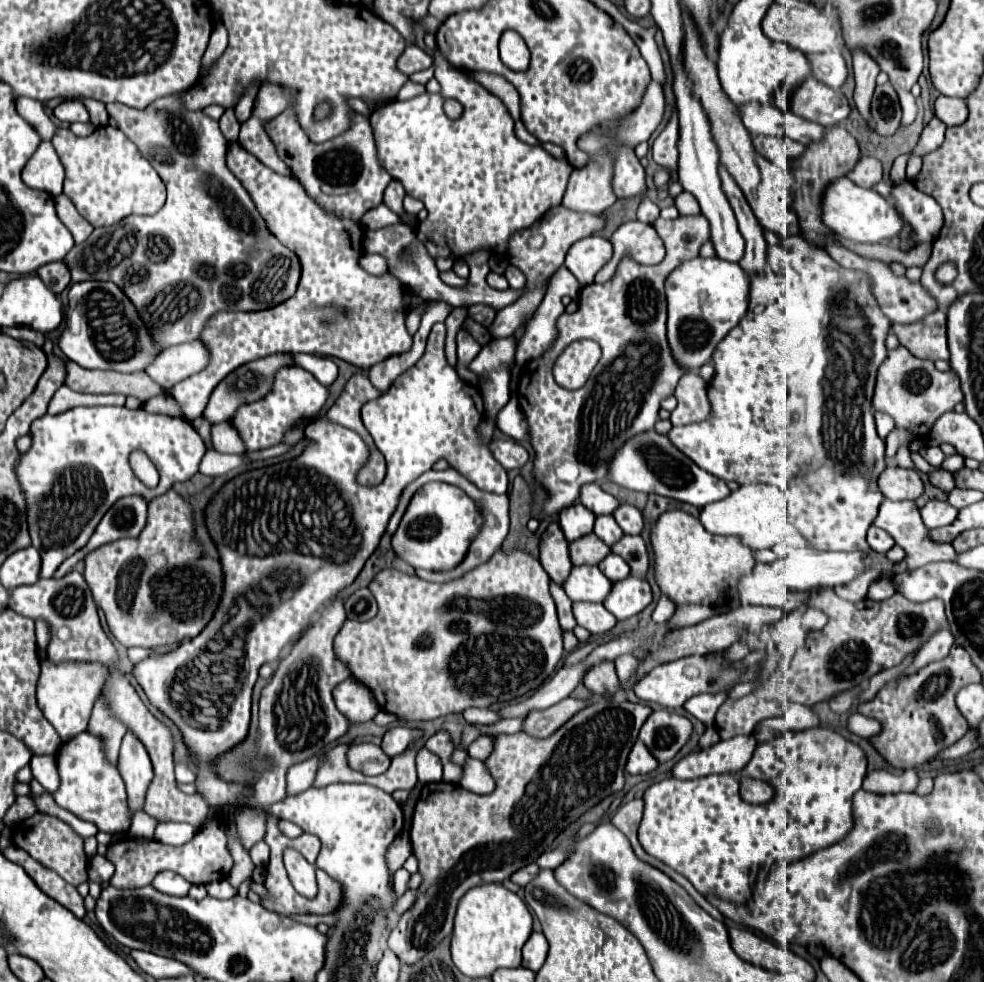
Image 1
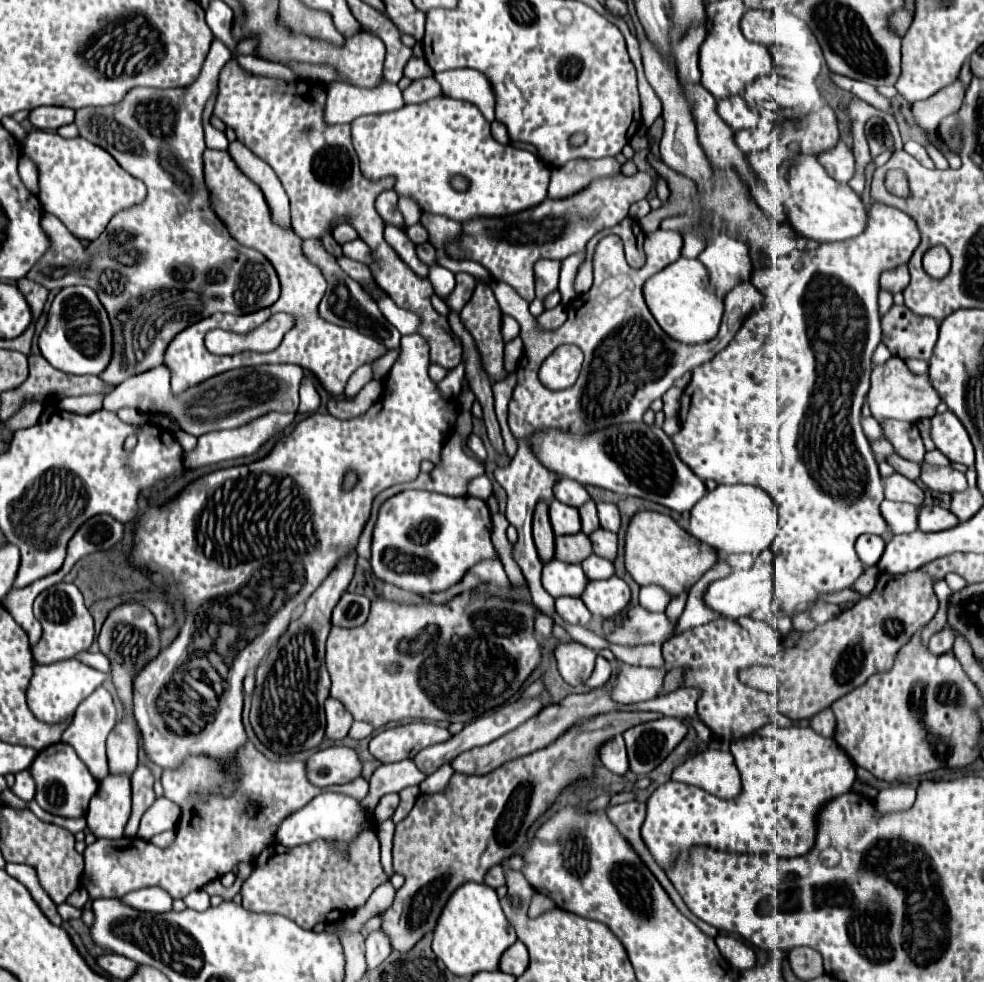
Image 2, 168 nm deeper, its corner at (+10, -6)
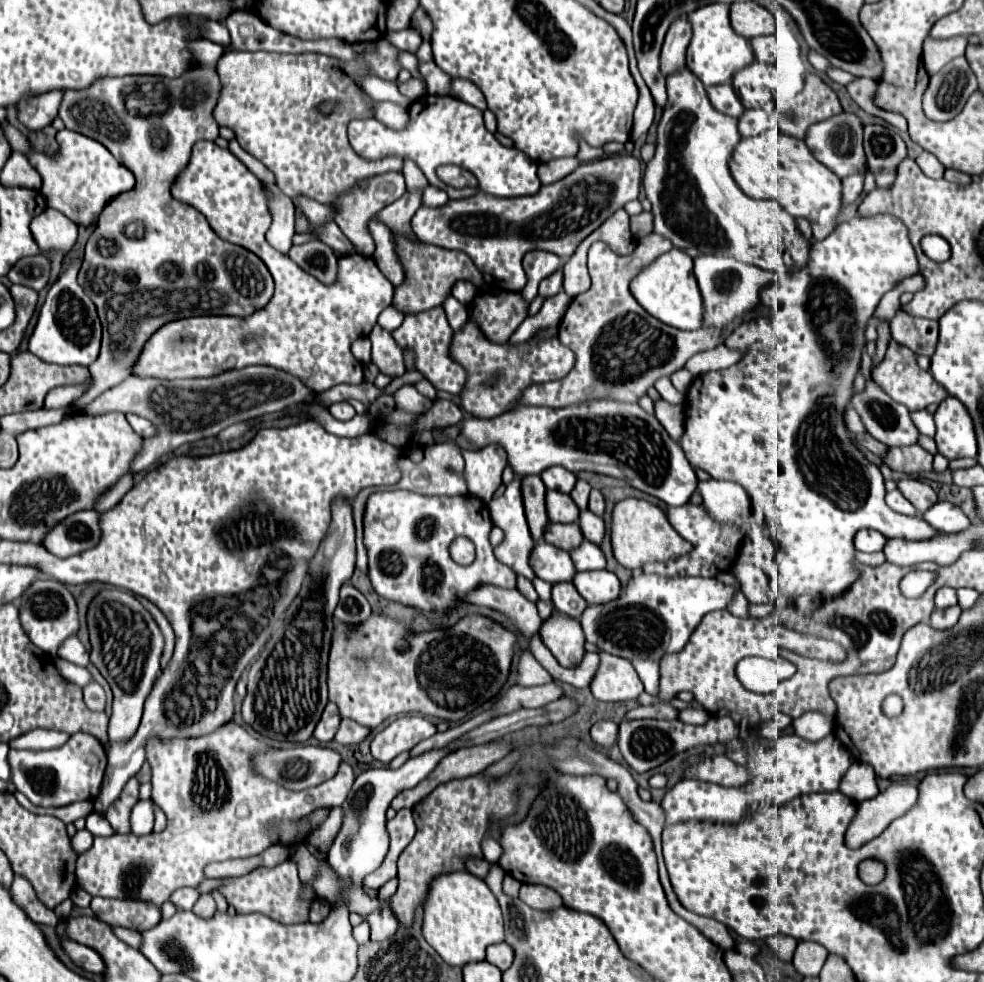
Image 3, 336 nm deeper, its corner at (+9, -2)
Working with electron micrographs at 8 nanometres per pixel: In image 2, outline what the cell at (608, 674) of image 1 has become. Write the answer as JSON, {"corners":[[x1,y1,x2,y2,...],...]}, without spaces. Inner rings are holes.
{"corners":[[569,641,563,643,555,649,555,659,557,659,557,667,561,677,565,679,565,683,577,687,577,685,585,685,585,681,591,677,593,669,595,669,595,657,597,653,581,643]]}

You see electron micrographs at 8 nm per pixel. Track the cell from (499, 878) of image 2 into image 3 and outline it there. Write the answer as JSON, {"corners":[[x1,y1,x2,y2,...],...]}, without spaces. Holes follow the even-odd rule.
{"corners":[[468,859,466,861,466,871,470,871,476,877,484,877,490,869,490,863,486,859]]}

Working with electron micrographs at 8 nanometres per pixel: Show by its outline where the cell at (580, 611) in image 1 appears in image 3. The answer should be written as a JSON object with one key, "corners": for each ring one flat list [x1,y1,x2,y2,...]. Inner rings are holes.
{"corners":[[572,583,552,585,552,603,558,611,562,611,564,615,570,615,574,619,580,619,582,611,586,609,584,599,580,597,580,593,576,591,576,587]]}

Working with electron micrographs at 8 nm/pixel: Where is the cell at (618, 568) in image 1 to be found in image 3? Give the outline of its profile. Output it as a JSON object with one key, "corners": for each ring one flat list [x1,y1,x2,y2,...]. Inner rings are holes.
{"corners":[[580,543,574,551,570,551,572,563,576,567,576,571,594,571,594,569,604,569,606,567,606,559,604,553,600,551,598,545,594,543]]}

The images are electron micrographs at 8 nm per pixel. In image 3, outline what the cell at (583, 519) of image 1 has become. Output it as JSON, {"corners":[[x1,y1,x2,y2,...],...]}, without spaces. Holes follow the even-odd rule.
{"corners":[[546,491,546,511,552,523,574,523,580,513,572,497,560,491]]}

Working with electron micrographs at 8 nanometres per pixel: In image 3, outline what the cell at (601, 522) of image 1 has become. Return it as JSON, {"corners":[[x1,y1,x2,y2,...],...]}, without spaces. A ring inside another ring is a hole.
{"corners":[[578,479,576,485,574,485,574,489,572,489,572,493,570,493,570,497,578,505,578,509,582,509,582,511,588,509,588,495,590,495,590,485,586,481]]}

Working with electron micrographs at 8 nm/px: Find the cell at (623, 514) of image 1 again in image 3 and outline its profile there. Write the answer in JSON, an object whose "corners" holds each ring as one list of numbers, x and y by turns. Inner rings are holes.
{"corners":[[592,489,590,491,590,501,588,501,588,509,596,515,602,515,604,513,604,497,598,489]]}

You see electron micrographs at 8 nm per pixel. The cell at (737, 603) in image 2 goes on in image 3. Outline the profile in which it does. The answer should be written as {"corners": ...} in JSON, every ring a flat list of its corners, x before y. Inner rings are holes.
{"corners":[[634,573,618,599,602,605,588,605,582,613,580,625,586,641,594,643,604,653,618,655,628,661,658,661,668,653,682,651,700,619,710,611,726,609,736,591,736,587,728,587,718,579]]}

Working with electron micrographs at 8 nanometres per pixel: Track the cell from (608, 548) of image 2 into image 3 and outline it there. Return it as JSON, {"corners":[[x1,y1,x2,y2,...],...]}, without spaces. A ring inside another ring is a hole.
{"corners":[[580,511,578,523,580,523,584,539,588,539,596,545,602,543,602,539,604,539,604,521,598,515,594,515,592,511]]}

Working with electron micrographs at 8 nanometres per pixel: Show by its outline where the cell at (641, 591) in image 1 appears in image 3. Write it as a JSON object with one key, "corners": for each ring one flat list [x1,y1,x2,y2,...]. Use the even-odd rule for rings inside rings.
{"corners":[[600,569,600,571,582,571,576,573,572,579,578,593,586,599,588,605,608,603,620,595,620,581,614,573]]}

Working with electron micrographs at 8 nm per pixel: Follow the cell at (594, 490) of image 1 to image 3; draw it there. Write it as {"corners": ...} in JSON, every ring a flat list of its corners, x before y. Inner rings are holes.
{"corners":[[548,467,548,471,542,471,542,481,546,479,548,489,556,489,562,493,570,493,576,485,576,475,564,467]]}

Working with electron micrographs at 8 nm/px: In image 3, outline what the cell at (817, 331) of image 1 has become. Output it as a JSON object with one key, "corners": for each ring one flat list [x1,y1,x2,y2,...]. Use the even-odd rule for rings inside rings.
{"corners":[[878,215,878,217,868,217,868,219,854,217,848,223,838,225,824,241,812,243,812,255,810,255,810,261,804,269,794,271,794,273,790,273,790,271,782,273,768,289,762,291,762,295,772,297,772,317,770,319,768,317,756,317,756,319,744,321,744,323,740,323,740,327,736,327,726,337,724,343,728,347,740,347,744,351,742,361,738,361,736,365,732,365,728,369,710,371,706,375,696,377,692,387,688,389,686,431,684,431,684,437,680,441,680,445,686,453,686,459,690,461,692,467,704,469,714,479,728,479,728,481,734,481,734,483,742,485,746,489,746,493,750,495,750,499,764,511,766,523,768,523,768,527,774,535,774,543,776,543,780,585,782,585,782,591,788,597,796,599,800,595,812,595,812,597,818,597,818,599,826,599,826,597,838,595,848,585,852,585,852,579,856,579,856,573,854,573,854,567,852,567,852,559,854,559,852,539,854,539,856,531,860,531,860,529,876,529,876,531,884,533,888,539,900,537,900,539,908,539,908,541,910,539,924,541,924,539,932,539,932,537,938,535,938,531,934,527,930,527,922,517,918,517,918,515,914,515,914,517,900,515,900,513,892,511,886,505,886,501,884,501,886,489,884,489,884,479,882,479,880,469,876,465,872,465,862,455,862,451,852,443,852,439,850,439,850,435,844,427,844,421,842,421,844,409,846,409,846,405,852,397,852,381,854,381,854,377,858,373,858,367,860,367,860,355,862,355,862,349,866,345,866,339,864,339,866,323,872,319,872,313,874,313,876,305,880,303,880,299,886,291,894,289,902,279,918,275,918,273,920,273,920,265,918,265,918,259,916,259,916,253,914,253,912,245,908,243,908,231,900,223,900,219,890,217,890,215],[790,357,794,357,794,365,786,367]]}

